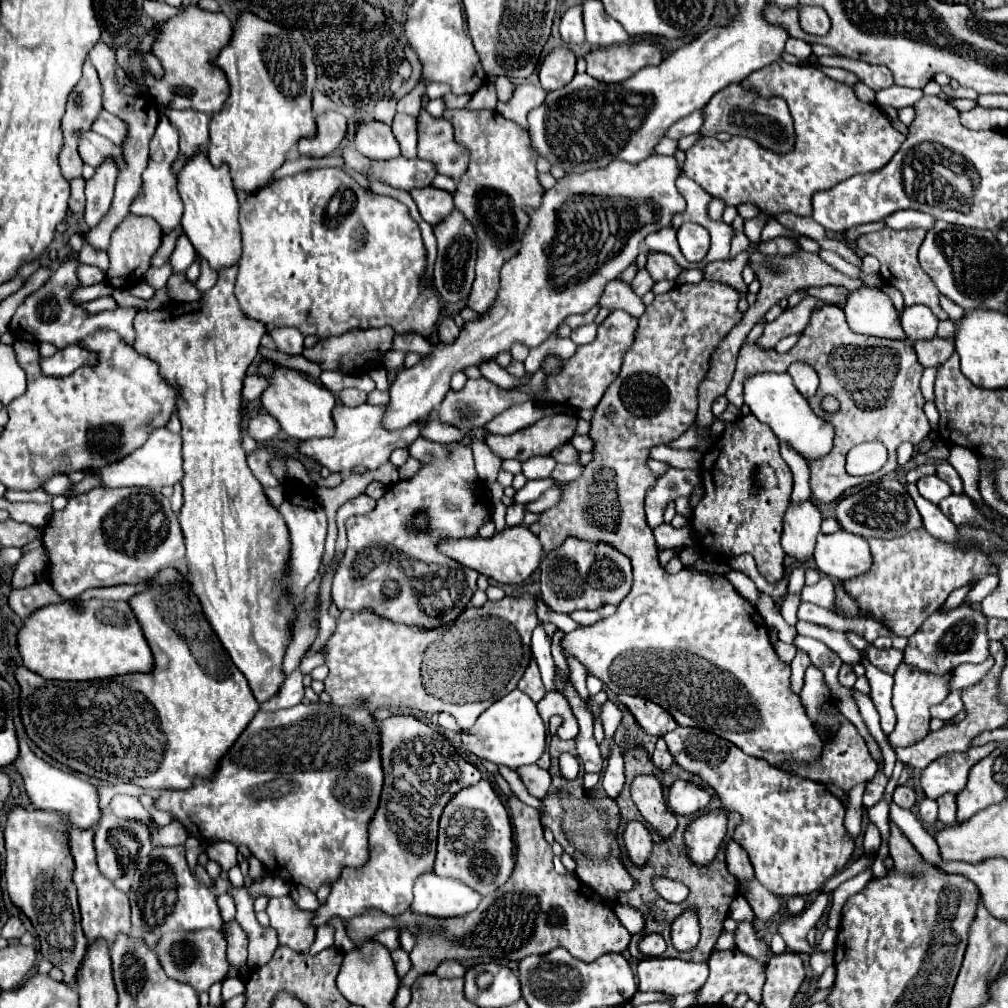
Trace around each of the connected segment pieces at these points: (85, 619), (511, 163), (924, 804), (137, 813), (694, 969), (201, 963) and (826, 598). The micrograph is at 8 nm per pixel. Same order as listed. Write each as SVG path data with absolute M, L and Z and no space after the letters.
M66 600L34 610L18 630L18 652L28 670L50 680L78 682L152 668L152 652L128 602L114 600Z
M444 110L444 118L452 124L456 140L470 150L470 166L458 180L454 204L470 220L478 238L476 280L468 304L474 312L484 312L496 298L502 264L514 258L522 246L522 236L530 222L524 208L538 208L544 188L538 182L536 156L528 148L528 132L522 126L490 110Z
M926 798L920 802L920 820L930 826L934 826L938 822L938 804L934 800Z
M126 794L114 796L108 810L114 812L118 818L138 820L138 822L142 822L142 824L150 824L150 826L152 826L152 816L150 816L150 812L148 812L148 810L138 802L138 798L134 798L134 796L126 796Z
M647 958L637 964L638 990L688 994L708 978L708 964L684 962L678 958Z
M202 930L202 932L166 932L162 934L156 954L164 972L180 982L190 984L197 993L208 991L216 982L228 976L230 962L226 958L226 940L222 932Z
M822 575L818 583L814 584L814 586L804 586L800 600L802 602L812 602L812 604L822 606L822 608L832 610L832 612L838 612L834 582L826 575Z

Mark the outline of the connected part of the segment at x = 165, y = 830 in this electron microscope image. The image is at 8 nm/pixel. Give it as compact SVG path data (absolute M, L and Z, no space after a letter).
M172 822L168 826L158 826L158 828L152 828L152 840L154 840L154 846L162 844L162 846L180 846L184 844L188 838L188 832L182 824L178 822Z

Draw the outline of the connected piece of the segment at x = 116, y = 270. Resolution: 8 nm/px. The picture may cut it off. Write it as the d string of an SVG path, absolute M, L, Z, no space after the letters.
M126 216L120 226L112 232L110 246L108 246L108 256L110 256L110 268L106 272L106 280L112 288L130 288L132 284L140 282L148 270L148 262L154 254L154 250L160 246L160 226L146 218L146 216Z

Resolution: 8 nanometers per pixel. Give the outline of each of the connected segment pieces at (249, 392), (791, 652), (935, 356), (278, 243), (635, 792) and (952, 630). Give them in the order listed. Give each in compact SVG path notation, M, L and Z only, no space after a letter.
M246 376L246 378L244 378L244 390L242 390L242 394L244 394L246 400L254 400L254 398L258 398L268 386L270 386L270 380L264 378L264 376Z
M780 640L774 645L774 648L780 660L790 665L796 655L797 648Z
M938 336L930 342L914 342L918 360L924 368L940 368L954 352L954 340L940 340Z
M318 168L318 170L308 170L308 172L298 172L294 176L286 176L278 180L276 184L260 190L258 194L250 194L246 202L240 206L240 228L242 228L242 260L240 260L240 272L236 278L236 300L242 308L244 314L248 314L254 320L266 322L266 328L272 330L276 326L294 326L298 328L304 336L308 334L318 334L320 338L328 336L338 336L354 328L382 328L390 324L396 332L418 332L424 338L430 336L434 330L438 318L440 318L440 304L432 288L420 292L420 278L424 274L426 266L426 250L424 242L420 236L418 224L412 220L408 208L398 202L396 198L382 196L370 190L364 190L350 174L342 172L340 168Z
M646 774L636 776L634 782L632 782L632 800L634 800L634 804L638 806L642 818L644 818L660 836L668 838L668 836L674 832L674 828L676 828L676 816L670 812L666 800L664 800L664 796L662 796L660 780L658 780L656 776L646 776Z
M962 604L950 612L934 612L920 630L908 638L904 650L904 664L918 668L920 672L930 672L934 676L944 676L952 672L962 662L984 662L988 658L988 636L986 636L986 616L968 604Z

